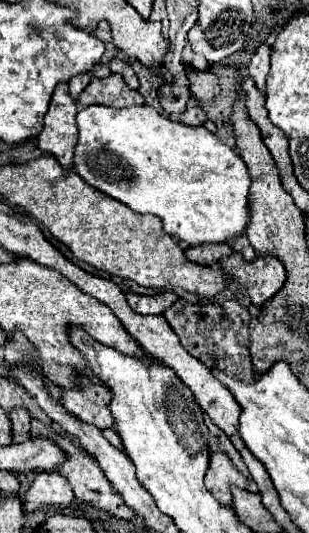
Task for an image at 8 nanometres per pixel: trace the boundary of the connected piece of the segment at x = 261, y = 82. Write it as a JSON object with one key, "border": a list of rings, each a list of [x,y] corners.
{"border":[[[262,42],[262,44],[258,44],[258,48],[252,54],[252,60],[248,64],[248,76],[252,76],[252,80],[256,82],[256,88],[260,92],[266,90],[266,76],[270,70],[270,54],[272,54],[272,48],[268,46],[268,42]]]}

